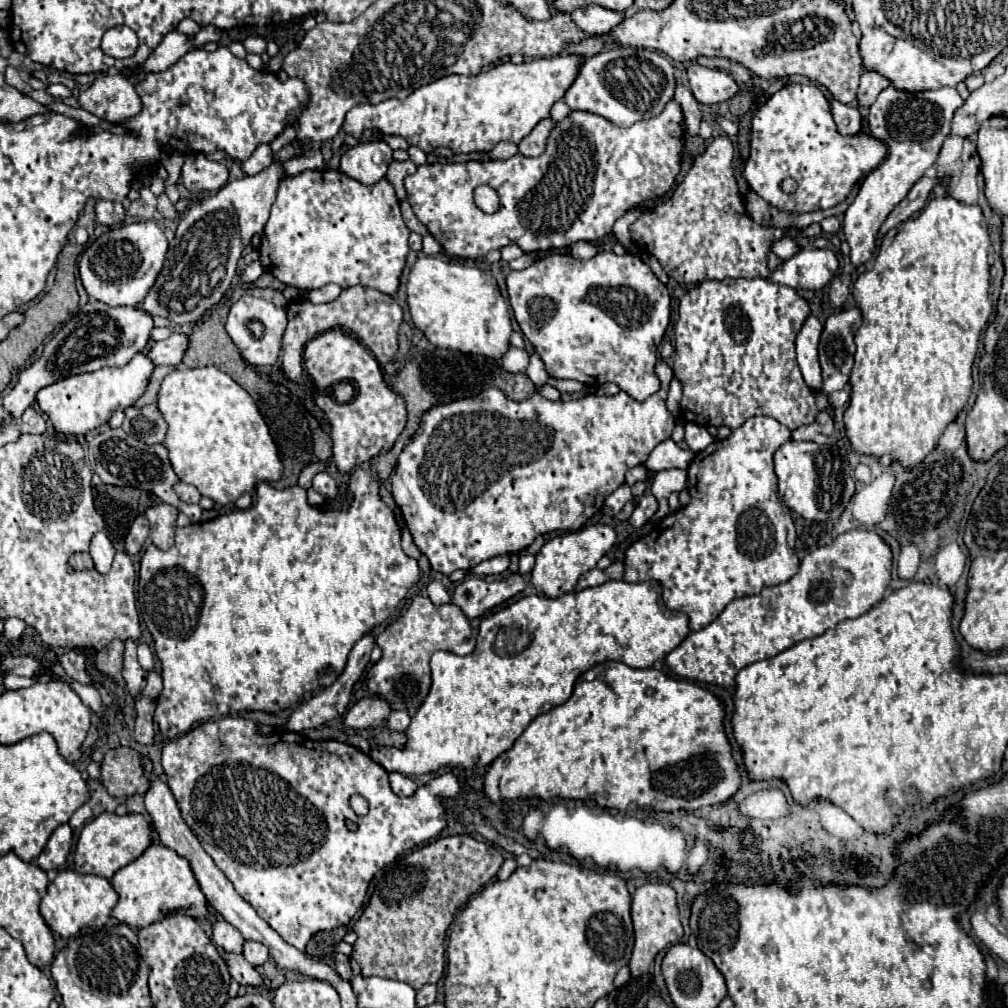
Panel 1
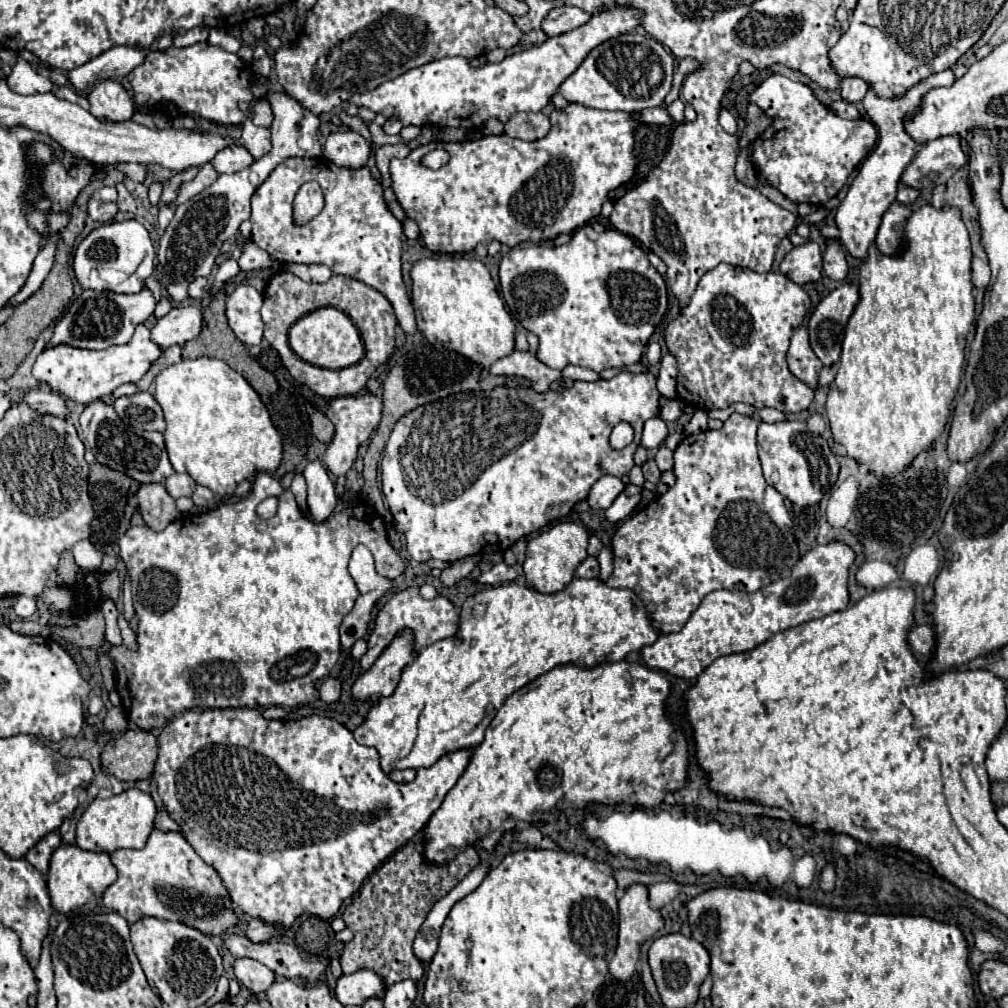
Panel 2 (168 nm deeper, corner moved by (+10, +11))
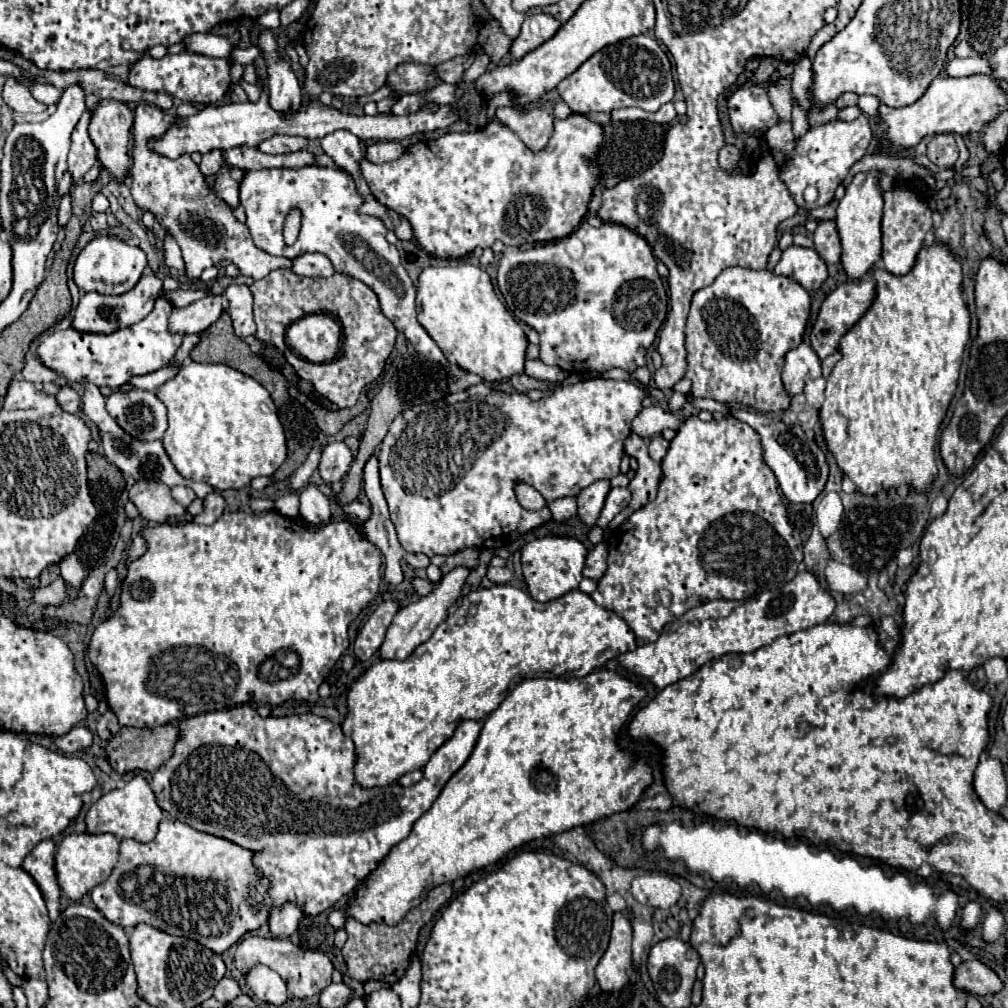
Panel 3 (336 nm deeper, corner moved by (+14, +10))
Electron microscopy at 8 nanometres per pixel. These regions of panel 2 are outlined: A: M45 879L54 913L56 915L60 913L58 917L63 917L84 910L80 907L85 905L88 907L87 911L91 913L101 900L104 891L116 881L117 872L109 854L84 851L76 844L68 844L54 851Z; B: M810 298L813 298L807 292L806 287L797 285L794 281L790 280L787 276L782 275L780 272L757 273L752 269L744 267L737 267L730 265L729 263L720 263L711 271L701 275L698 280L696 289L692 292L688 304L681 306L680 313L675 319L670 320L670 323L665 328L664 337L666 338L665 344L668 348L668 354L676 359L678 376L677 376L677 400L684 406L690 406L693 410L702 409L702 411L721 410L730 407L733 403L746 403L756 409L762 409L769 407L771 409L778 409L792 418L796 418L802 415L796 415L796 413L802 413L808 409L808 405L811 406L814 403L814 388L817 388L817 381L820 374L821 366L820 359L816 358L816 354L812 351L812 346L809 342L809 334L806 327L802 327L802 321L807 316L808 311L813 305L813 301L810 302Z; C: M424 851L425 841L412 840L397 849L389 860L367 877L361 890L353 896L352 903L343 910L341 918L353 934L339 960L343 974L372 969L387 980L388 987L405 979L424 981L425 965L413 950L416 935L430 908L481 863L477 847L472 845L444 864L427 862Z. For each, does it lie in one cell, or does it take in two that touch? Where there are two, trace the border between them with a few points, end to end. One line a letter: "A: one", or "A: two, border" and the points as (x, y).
A: one
B: two, border (800, 323), (791, 333), (789, 339), (786, 352), (787, 367), (796, 377), (813, 388)
C: one

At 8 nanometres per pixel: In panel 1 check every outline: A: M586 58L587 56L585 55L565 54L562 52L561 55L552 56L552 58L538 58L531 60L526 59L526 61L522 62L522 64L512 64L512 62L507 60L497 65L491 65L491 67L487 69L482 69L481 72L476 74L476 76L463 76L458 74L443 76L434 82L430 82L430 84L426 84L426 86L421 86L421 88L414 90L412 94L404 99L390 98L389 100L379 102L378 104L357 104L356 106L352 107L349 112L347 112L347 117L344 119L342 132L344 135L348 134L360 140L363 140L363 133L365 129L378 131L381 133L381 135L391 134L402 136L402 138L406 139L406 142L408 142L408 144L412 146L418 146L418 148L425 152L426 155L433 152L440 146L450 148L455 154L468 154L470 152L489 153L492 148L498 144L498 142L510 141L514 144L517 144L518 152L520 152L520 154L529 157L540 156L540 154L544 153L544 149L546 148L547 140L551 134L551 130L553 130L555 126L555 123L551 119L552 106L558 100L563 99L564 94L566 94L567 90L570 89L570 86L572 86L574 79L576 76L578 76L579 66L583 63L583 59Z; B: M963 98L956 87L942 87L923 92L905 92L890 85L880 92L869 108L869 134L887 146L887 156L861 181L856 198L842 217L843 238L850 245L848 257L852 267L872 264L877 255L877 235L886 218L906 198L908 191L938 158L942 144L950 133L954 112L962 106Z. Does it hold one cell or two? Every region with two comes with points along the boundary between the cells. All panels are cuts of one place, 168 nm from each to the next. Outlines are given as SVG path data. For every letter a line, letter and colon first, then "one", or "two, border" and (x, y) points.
A: two, border (550, 117), (542, 119), (517, 144)
B: one

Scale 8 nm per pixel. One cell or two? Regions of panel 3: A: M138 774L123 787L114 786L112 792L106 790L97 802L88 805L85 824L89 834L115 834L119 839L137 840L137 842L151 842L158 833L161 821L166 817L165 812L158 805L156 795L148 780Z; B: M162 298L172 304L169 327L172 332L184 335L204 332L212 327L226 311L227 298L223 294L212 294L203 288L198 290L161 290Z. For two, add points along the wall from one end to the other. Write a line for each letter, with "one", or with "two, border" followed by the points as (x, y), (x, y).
A: one
B: two, border (208, 291), (204, 296), (195, 299), (188, 305), (173, 307)

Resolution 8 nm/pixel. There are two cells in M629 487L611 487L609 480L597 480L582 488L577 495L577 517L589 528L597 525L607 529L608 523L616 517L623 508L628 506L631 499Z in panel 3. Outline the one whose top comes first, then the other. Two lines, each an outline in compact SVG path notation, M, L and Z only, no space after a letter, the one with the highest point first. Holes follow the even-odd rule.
M597 480L593 484L582 488L577 495L577 517L589 528L596 525L600 515L606 495L611 490L609 480Z
M611 487L610 492L606 495L604 507L600 512L596 525L606 530L608 523L610 523L623 508L628 506L631 499L630 493L629 487Z

